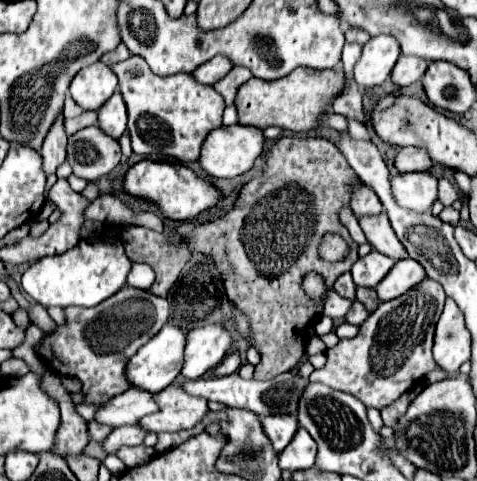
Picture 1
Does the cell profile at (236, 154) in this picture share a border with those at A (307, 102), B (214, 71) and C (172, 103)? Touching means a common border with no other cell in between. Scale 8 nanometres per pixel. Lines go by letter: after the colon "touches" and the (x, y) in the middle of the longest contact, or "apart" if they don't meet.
A: touches (250, 125)
B: apart
C: touches (204, 139)

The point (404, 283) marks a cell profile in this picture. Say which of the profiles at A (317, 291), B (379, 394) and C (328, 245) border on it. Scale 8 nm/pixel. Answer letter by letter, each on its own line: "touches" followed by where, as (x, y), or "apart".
A: apart
B: touches (403, 292)
C: apart

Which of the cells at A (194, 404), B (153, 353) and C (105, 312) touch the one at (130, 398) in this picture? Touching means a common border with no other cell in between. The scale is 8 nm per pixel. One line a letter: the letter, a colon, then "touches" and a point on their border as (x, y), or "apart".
A: touches (150, 413)
B: touches (143, 389)
C: touches (115, 395)

